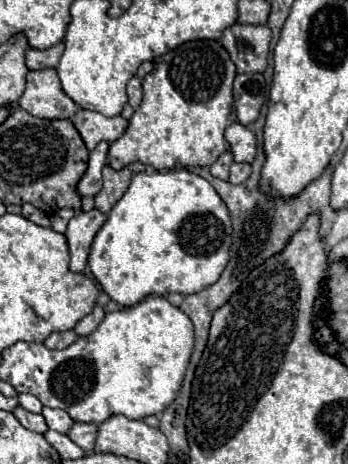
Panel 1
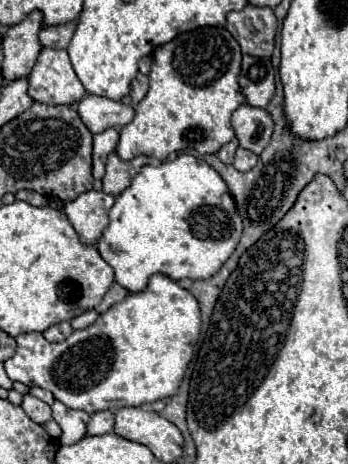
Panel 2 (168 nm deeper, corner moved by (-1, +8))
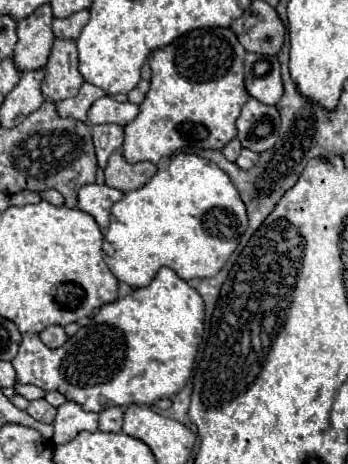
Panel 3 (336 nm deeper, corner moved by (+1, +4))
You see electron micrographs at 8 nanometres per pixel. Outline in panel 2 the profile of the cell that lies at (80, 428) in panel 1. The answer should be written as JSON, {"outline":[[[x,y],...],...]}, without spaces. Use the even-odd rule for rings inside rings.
{"outline":[[[110,410],[92,414],[88,422],[88,434],[98,436],[98,434],[108,434],[108,432],[114,432],[114,414]]]}

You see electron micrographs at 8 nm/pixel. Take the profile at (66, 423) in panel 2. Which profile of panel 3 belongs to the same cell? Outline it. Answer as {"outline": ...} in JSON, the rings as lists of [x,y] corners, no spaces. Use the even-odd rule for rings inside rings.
{"outline":[[[64,402],[62,406],[58,406],[58,414],[54,420],[54,436],[52,436],[52,442],[56,446],[68,444],[84,430],[88,432],[98,430],[98,414],[84,412],[78,404],[72,402]]]}

